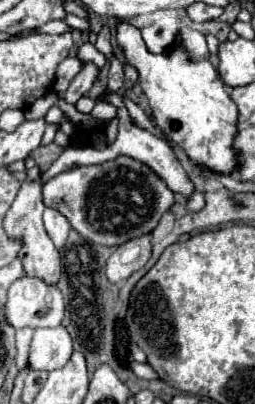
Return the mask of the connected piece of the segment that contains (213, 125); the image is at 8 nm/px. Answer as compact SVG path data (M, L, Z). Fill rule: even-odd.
M129 22L117 24L117 44L127 64L137 68L139 86L149 100L157 126L167 138L185 150L197 166L231 174L235 170L233 136L237 134L237 106L229 98L229 92L225 92L225 84L213 64L209 60L189 60L189 68L183 68L167 54L153 54L147 50L141 30ZM185 70L191 70L191 82Z

